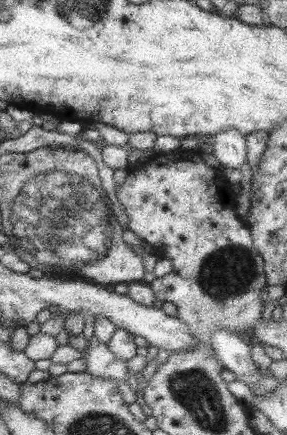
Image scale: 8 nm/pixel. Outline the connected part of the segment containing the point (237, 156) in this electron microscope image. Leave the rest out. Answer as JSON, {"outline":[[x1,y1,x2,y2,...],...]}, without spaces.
{"outline":[[235,128,217,132,212,138,213,156,221,162,222,168,241,168,246,163,247,145,245,135]]}

